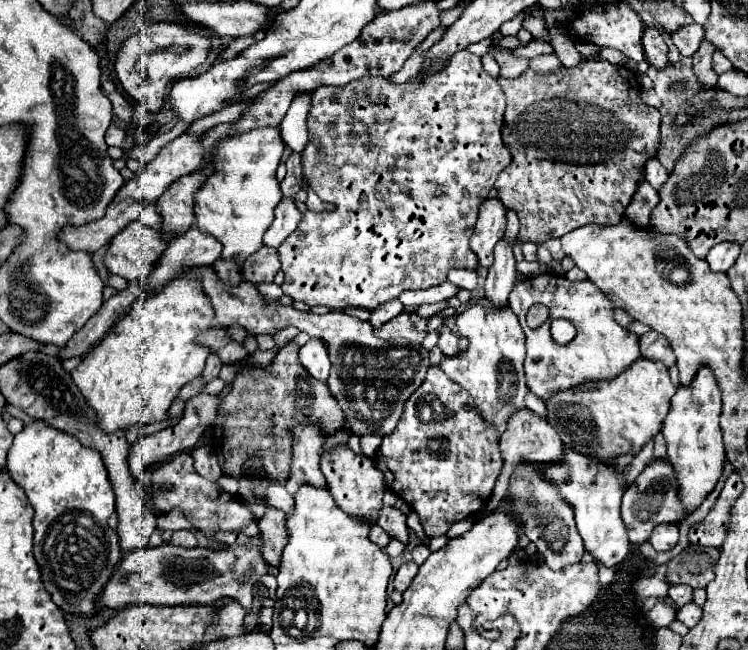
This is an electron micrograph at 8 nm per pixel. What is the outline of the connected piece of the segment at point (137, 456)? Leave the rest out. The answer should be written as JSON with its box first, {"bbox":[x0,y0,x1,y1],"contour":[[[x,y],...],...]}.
{"bbox":[128,393,218,479],"contour":[[[200,393],[200,395],[190,397],[190,399],[186,401],[184,415],[182,415],[182,419],[180,419],[176,425],[166,427],[166,429],[162,429],[162,431],[158,431],[158,433],[146,435],[146,437],[138,439],[138,441],[130,447],[130,457],[128,457],[130,473],[138,479],[138,477],[142,477],[148,469],[152,469],[152,465],[164,463],[168,457],[176,455],[178,451],[182,453],[182,451],[192,449],[192,447],[198,443],[198,439],[200,439],[200,435],[204,433],[204,429],[206,429],[208,425],[212,425],[214,417],[216,417],[216,411],[218,411],[218,397],[216,397],[216,395],[202,395],[202,393]]]}

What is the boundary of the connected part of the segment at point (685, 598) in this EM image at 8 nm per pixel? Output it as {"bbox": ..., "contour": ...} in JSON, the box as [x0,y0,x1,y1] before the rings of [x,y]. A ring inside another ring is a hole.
{"bbox":[668,585,692,607],"contour":[[[670,585],[668,595],[670,595],[670,599],[678,607],[682,607],[682,605],[686,605],[686,603],[692,601],[692,589],[690,589],[690,585]]]}

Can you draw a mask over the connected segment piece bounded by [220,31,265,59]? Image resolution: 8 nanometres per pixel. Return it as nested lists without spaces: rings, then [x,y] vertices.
[[[257,31],[254,35],[250,35],[250,37],[236,37],[230,45],[228,45],[228,49],[226,51],[222,51],[220,53],[220,59],[230,59],[230,57],[238,57],[238,53],[242,53],[244,49],[248,49],[250,45],[254,45],[256,41],[260,41],[262,37],[265,36],[263,31]]]

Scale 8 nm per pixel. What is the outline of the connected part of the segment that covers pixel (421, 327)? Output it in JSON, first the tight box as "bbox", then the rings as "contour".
{"bbox":[374,311,428,345],"contour":[[[402,311],[392,321],[374,329],[382,339],[408,339],[414,345],[422,343],[428,333],[428,319],[422,319],[414,311]]]}

